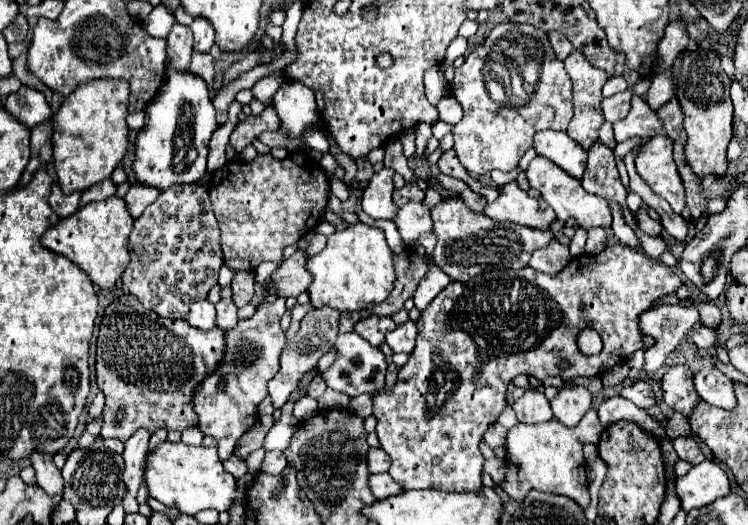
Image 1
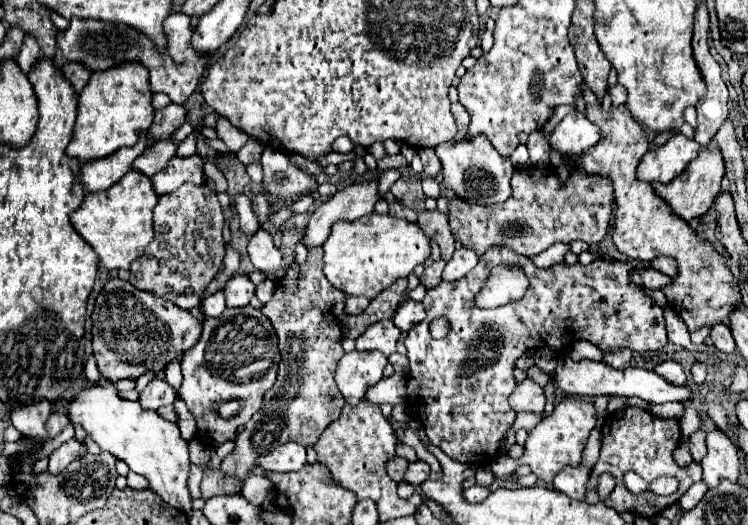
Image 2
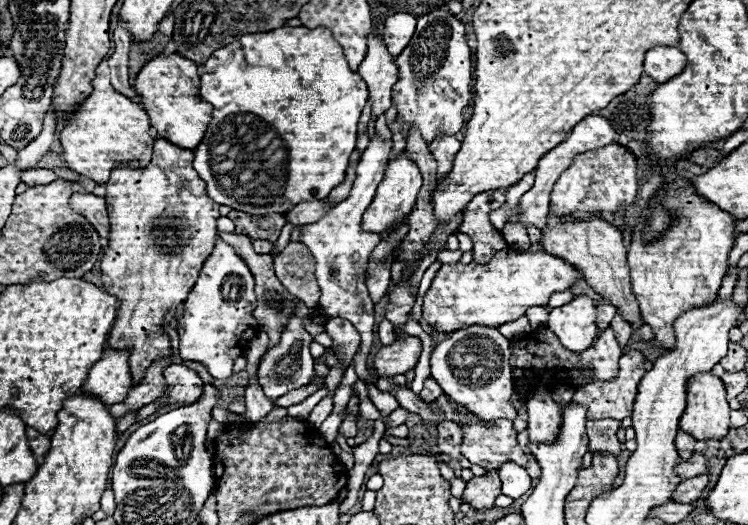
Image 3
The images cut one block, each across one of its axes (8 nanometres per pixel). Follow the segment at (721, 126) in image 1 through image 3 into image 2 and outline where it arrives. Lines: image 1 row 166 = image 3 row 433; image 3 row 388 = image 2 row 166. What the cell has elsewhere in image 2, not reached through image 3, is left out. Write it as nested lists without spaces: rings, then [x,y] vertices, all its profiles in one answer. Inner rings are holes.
[[[702,148],[700,154],[686,166],[686,170],[684,170],[680,176],[676,176],[676,178],[674,178],[672,182],[668,182],[668,184],[656,182],[656,184],[652,184],[652,186],[654,186],[656,194],[658,194],[660,198],[664,198],[664,200],[670,204],[670,208],[672,208],[680,218],[684,218],[686,222],[690,222],[692,218],[704,216],[704,214],[710,210],[712,202],[716,200],[716,196],[718,196],[718,192],[720,192],[720,180],[722,180],[722,176],[724,176],[724,158],[722,158],[720,150]]]

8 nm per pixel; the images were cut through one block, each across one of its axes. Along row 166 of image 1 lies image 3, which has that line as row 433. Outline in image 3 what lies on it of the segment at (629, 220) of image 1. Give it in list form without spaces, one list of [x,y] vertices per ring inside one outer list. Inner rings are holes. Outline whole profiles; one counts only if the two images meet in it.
[[[588,420],[586,422],[586,434],[588,434],[588,450],[592,454],[610,452],[612,456],[620,454],[620,442],[616,438],[616,432],[620,428],[618,420]]]

